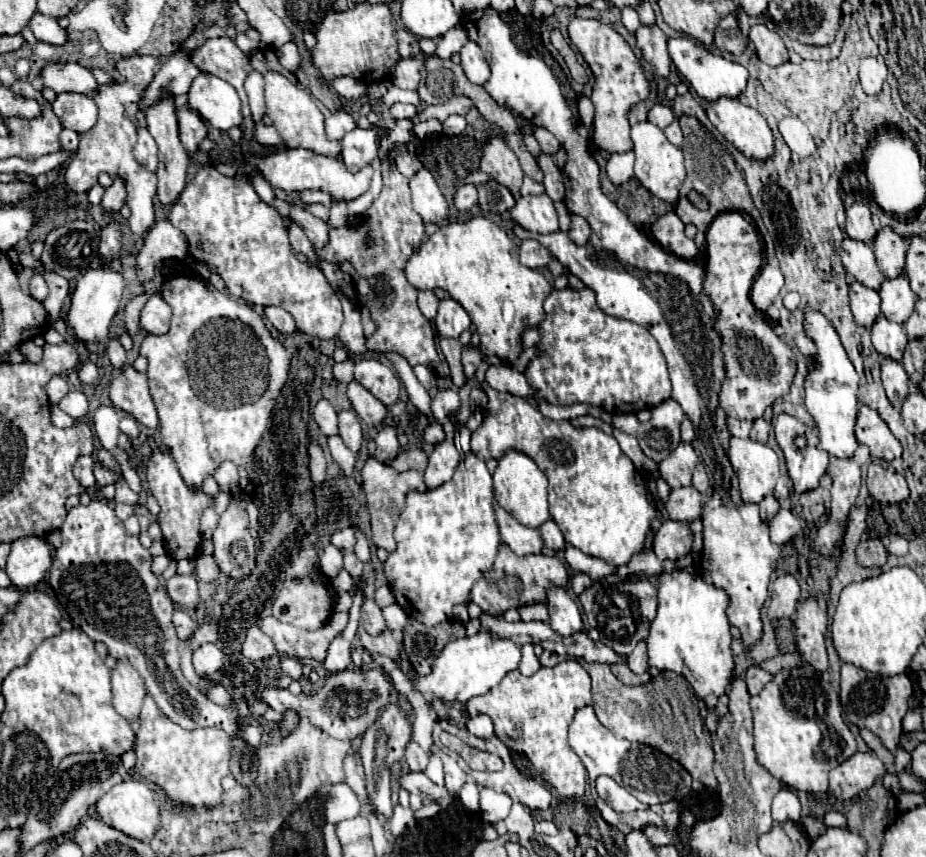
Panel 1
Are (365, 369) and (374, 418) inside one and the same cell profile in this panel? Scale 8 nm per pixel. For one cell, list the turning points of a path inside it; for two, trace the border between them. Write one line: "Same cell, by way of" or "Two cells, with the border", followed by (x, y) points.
Two cells, with the border (355, 380), (356, 382), (362, 384), (364, 388), (367, 388), (376, 398), (378, 398), (378, 400), (381, 400), (383, 403), (388, 404)

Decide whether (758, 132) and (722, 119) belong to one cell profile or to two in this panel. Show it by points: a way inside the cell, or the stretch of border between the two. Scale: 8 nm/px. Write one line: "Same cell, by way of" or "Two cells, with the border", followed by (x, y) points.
Same cell, by way of (739, 120)

